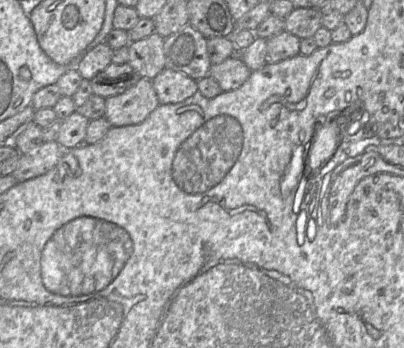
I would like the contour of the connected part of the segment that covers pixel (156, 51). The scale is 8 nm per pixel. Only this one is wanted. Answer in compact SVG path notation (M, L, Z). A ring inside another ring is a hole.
M152 33L148 37L132 41L129 45L128 64L141 76L153 79L165 68L164 37Z

